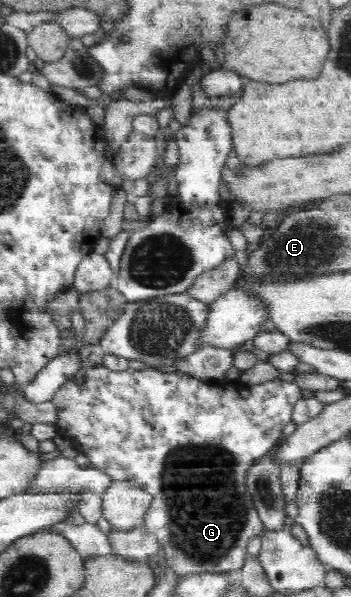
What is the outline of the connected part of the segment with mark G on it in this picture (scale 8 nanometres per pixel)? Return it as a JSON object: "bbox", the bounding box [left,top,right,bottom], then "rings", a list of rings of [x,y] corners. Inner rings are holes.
{"bbox":[51,365,302,577],"rings":[[[102,365],[86,368],[84,376],[83,385],[77,385],[74,383],[74,379],[70,378],[68,382],[62,384],[58,392],[52,397],[51,401],[56,405],[57,410],[57,421],[54,424],[57,428],[57,434],[64,436],[73,446],[86,455],[90,459],[91,467],[108,474],[115,481],[132,481],[152,495],[152,504],[150,504],[146,516],[144,516],[143,527],[157,536],[159,545],[164,550],[168,567],[174,569],[178,576],[185,577],[201,572],[239,572],[246,558],[248,558],[246,551],[248,541],[253,536],[260,536],[266,530],[255,509],[252,497],[246,490],[245,478],[248,470],[255,466],[259,458],[271,455],[284,440],[282,429],[293,420],[293,406],[302,398],[302,389],[293,381],[281,381],[276,378],[252,386],[244,396],[240,392],[236,392],[236,398],[234,398],[234,392],[228,392],[228,390],[222,390],[222,388],[212,388],[212,386],[200,382],[198,378],[176,372],[165,373],[152,368],[113,371]]]}

